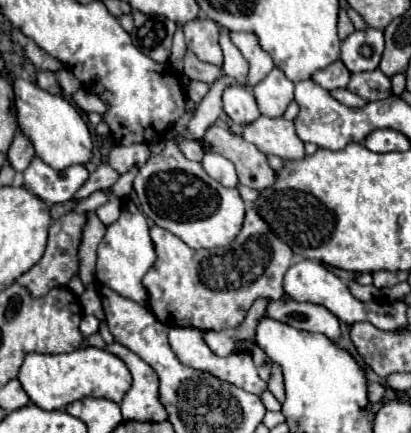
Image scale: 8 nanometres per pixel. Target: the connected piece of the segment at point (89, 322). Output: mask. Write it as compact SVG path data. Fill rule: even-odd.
M90 314L83 315L80 322L80 332L84 334L84 338L98 332L98 318L90 316Z

